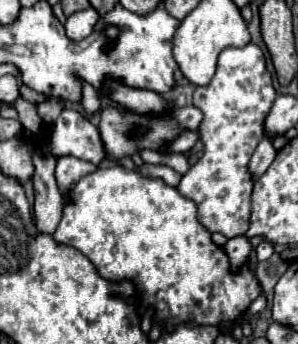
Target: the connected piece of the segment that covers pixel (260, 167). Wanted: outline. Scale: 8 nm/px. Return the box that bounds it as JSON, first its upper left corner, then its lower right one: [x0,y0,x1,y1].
[250,136,276,178]

